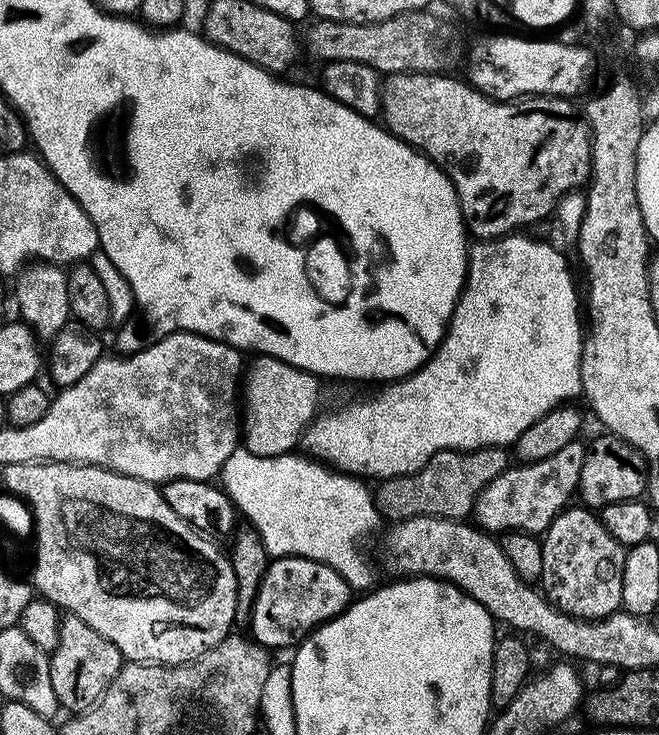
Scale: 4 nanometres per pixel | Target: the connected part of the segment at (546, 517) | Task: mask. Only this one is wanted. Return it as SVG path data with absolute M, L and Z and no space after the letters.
M580 440L555 447L552 454L541 461L532 460L529 464L520 464L505 468L498 478L489 482L476 499L474 524L489 534L506 532L529 532L531 536L540 536L556 517L555 509L543 512L543 498L566 498L579 487L582 462L585 460L587 447Z

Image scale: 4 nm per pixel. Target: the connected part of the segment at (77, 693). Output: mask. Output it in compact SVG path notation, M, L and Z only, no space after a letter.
M65 615L60 621L58 646L54 653L55 667L52 669L54 694L60 699L60 708L69 708L69 713L79 714L98 703L106 686L110 686L118 674L121 663L122 657L114 642L102 638L98 630L90 630L82 618Z

